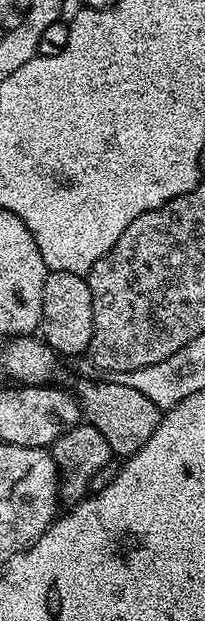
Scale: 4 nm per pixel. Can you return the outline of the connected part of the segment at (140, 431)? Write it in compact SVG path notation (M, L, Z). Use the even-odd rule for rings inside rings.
M87 379L73 387L73 394L81 404L86 422L96 427L101 437L105 437L105 441L109 441L109 449L115 457L130 457L138 453L145 441L153 437L161 418L161 409L157 404L149 401L145 393L137 393L137 389L121 381L94 383L93 380Z

